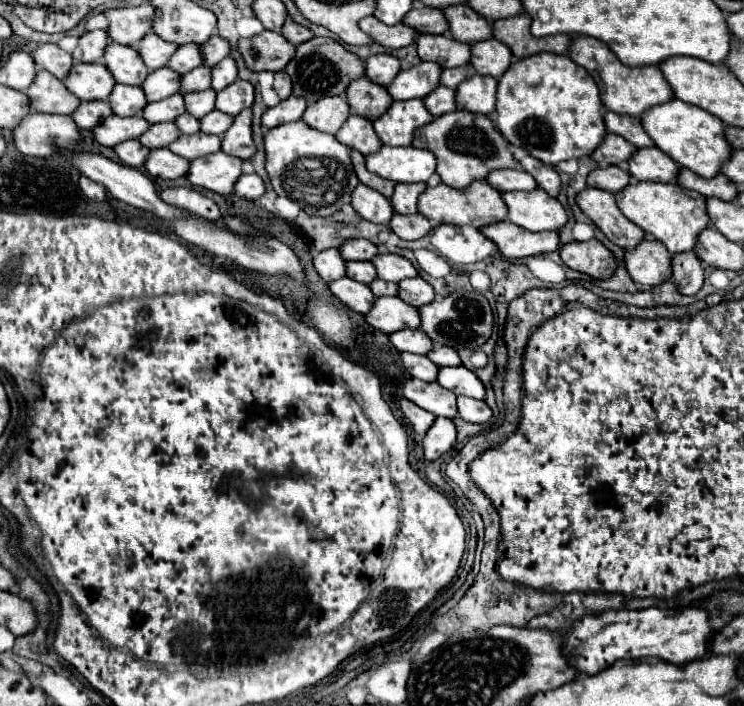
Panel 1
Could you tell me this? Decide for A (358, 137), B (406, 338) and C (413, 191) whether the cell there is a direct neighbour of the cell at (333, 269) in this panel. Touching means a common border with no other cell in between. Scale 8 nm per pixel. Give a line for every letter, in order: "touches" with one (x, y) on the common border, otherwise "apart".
A: apart
B: apart
C: apart

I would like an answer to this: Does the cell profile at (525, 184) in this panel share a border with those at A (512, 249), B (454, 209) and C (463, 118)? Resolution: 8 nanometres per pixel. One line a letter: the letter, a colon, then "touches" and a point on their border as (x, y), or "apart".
A: apart
B: touches (492, 186)
C: touches (499, 168)

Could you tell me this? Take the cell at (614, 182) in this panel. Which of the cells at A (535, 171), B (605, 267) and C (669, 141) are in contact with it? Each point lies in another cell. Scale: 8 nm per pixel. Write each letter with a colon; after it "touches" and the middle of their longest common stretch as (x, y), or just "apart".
A: apart
B: apart
C: apart

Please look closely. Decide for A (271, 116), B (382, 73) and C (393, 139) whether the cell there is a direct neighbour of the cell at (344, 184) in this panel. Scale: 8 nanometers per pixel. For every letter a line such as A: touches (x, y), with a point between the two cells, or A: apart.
A: touches (282, 124)
B: apart
C: apart

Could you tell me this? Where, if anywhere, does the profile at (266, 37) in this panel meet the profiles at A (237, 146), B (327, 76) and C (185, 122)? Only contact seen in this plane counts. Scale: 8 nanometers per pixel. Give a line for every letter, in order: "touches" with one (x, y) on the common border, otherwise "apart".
A: apart
B: touches (291, 58)
C: apart

